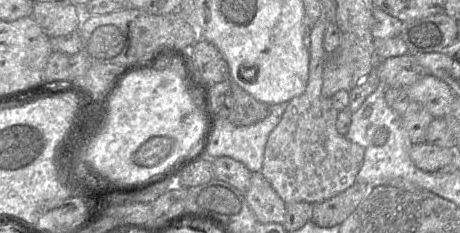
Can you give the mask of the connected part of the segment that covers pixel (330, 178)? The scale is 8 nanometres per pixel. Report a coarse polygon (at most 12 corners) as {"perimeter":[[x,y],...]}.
{"perimeter":[[327,22],[312,27],[306,89],[288,102],[261,173],[286,204],[357,181],[364,148],[322,94]]}

